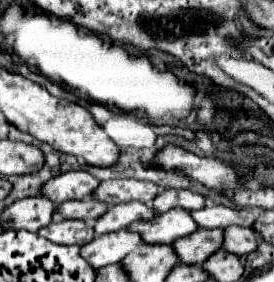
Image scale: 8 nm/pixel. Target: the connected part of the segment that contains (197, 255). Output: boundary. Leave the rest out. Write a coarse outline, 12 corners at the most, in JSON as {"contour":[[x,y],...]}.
{"contour":[[196,230],[170,246],[180,264],[202,266],[222,230]]}

